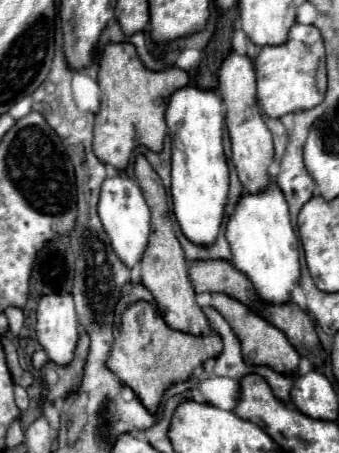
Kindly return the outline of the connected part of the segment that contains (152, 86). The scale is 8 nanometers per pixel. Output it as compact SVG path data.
M109 43L99 65L99 89L103 99L101 109L95 115L93 153L97 153L97 159L117 171L125 171L137 145L143 145L153 153L161 153L163 139L167 135L167 99L177 89L187 87L187 83L189 77L181 69L171 67L163 73L145 69L131 43Z

